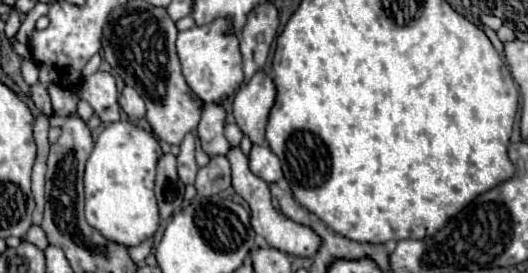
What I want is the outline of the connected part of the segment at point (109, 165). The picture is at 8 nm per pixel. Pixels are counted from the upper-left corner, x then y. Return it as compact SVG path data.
M128 120L112 122L100 132L96 146L86 162L84 192L86 192L86 220L104 238L110 238L130 248L130 246L138 246L138 242L144 242L146 238L152 238L156 234L160 216L158 216L158 204L154 198L154 176L156 176L156 162L160 156L162 156L162 148L156 136Z

